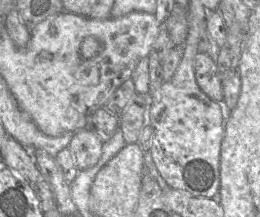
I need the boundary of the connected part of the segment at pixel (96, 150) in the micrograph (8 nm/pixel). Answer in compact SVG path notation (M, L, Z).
M87 129L74 133L68 149L70 150L75 166L79 171L93 167L99 160L103 142L97 135Z

